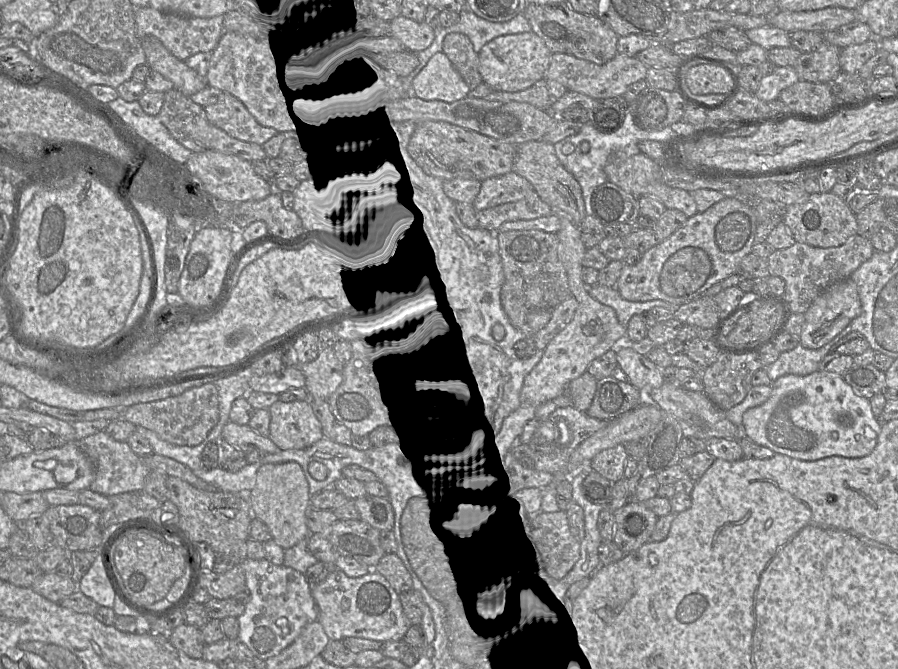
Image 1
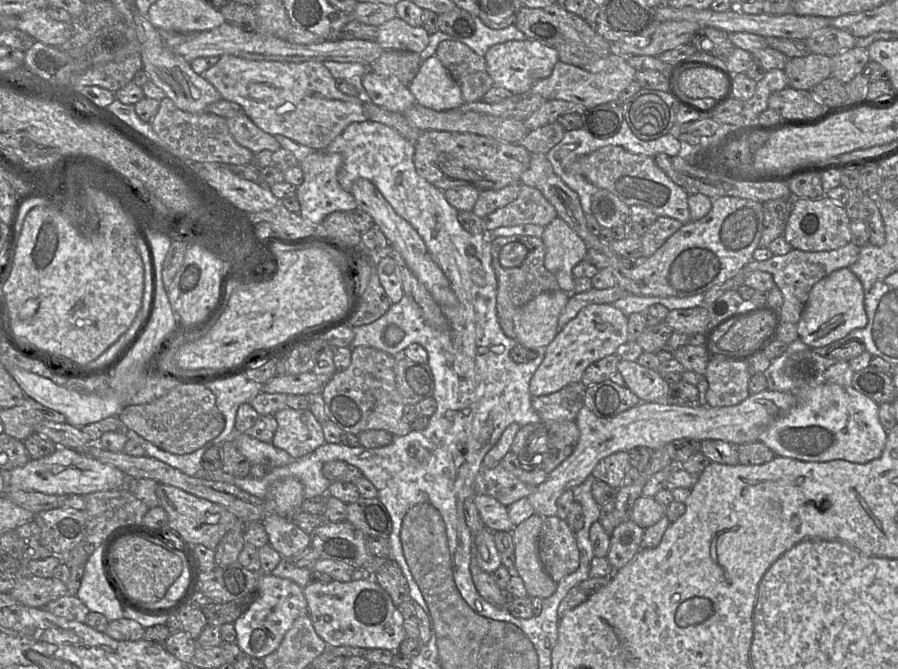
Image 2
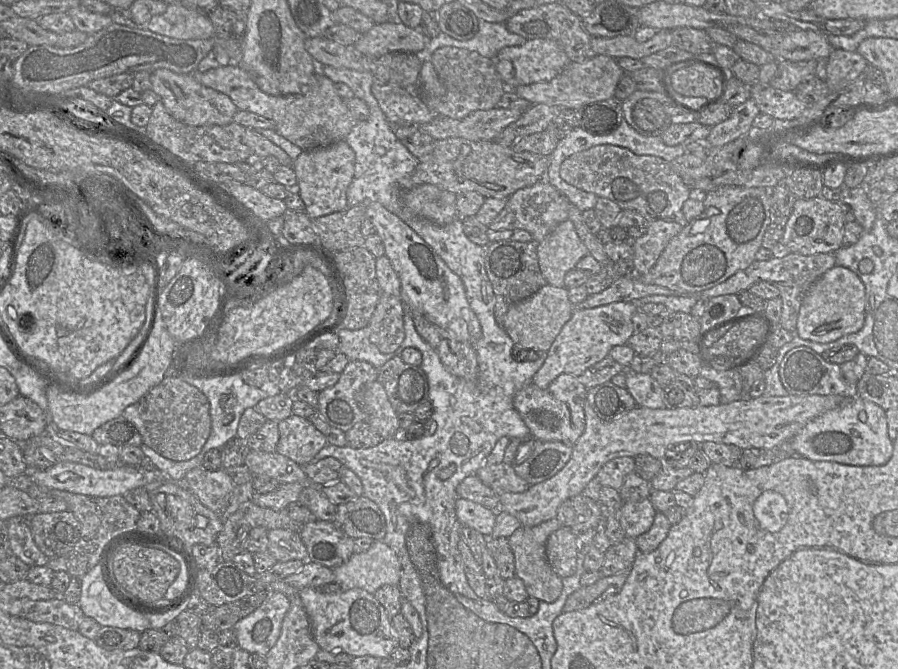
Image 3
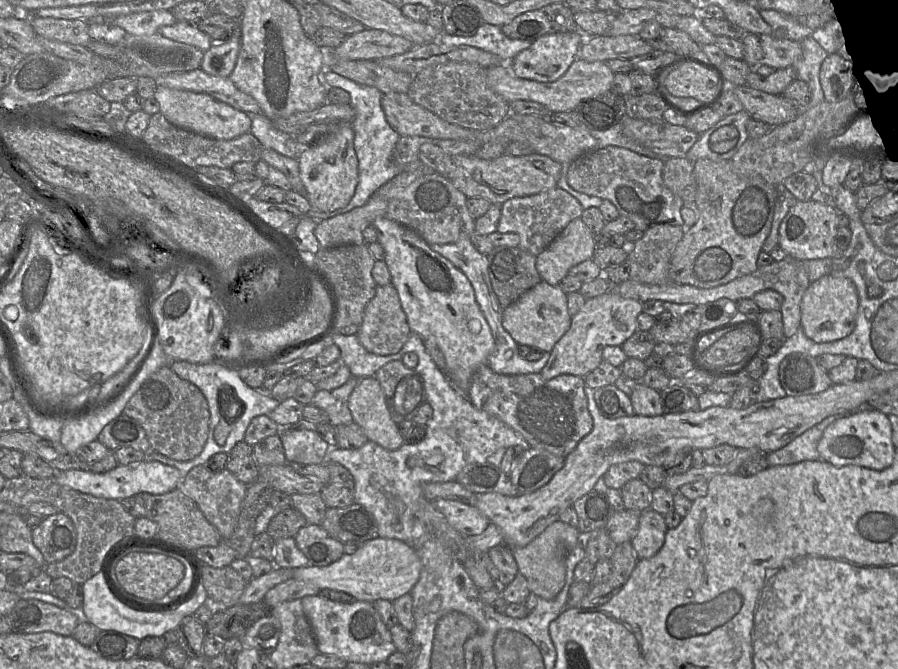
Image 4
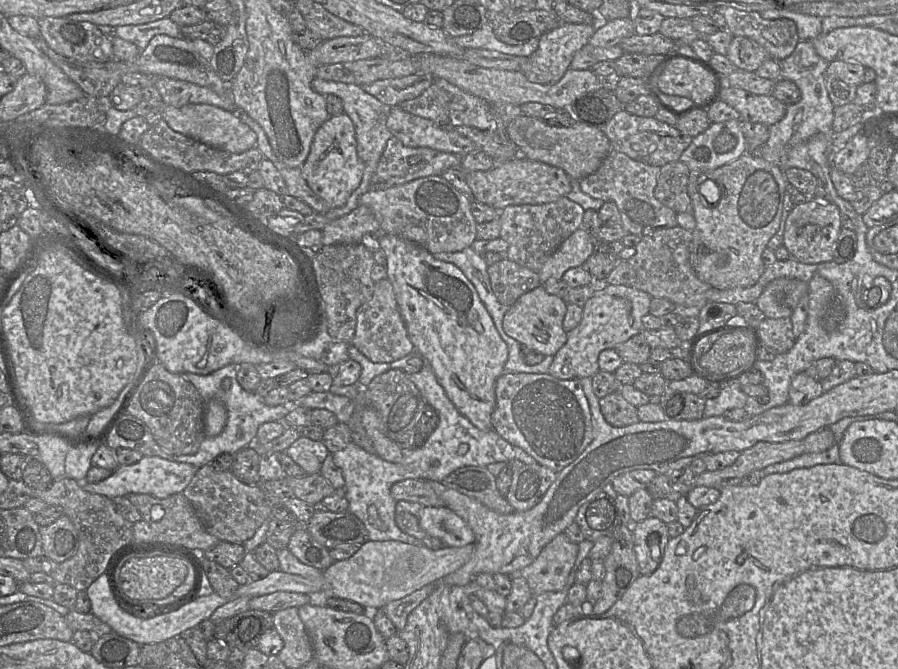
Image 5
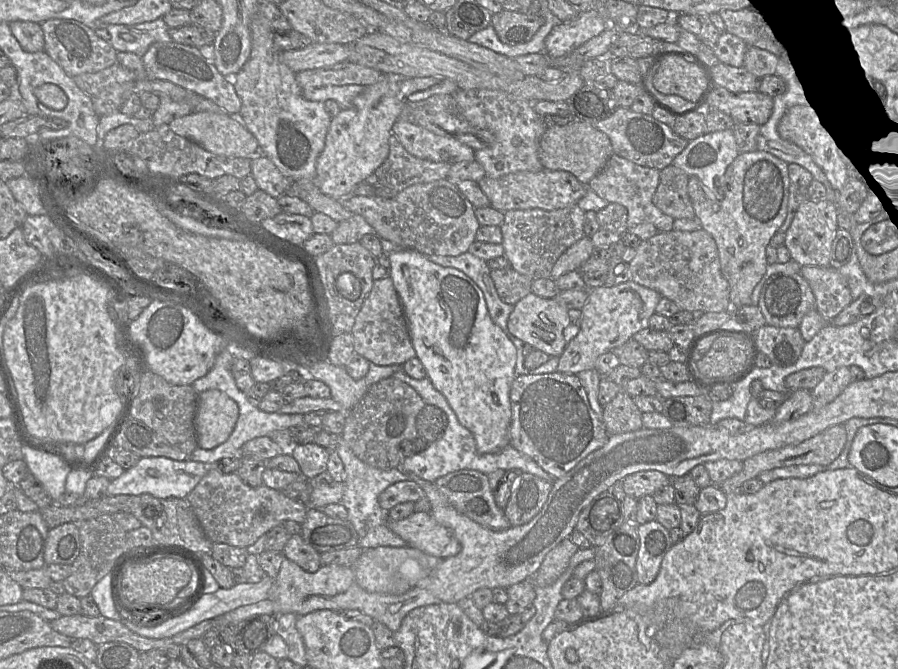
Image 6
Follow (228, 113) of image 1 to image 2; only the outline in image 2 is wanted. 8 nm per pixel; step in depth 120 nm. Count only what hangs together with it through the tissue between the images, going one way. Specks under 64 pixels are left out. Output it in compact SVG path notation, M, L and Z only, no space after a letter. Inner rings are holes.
M247 115L228 118L227 124L235 141L253 153L262 150L274 153L281 148L274 136L258 128Z

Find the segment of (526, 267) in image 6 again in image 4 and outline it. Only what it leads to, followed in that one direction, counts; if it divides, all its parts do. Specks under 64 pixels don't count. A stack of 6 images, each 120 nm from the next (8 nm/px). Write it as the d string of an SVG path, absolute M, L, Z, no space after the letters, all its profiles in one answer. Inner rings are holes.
M558 187L530 196L509 199L501 205L501 210L496 232L518 234L520 237L518 247L536 257L555 240L571 221L580 218L584 211L573 196Z

